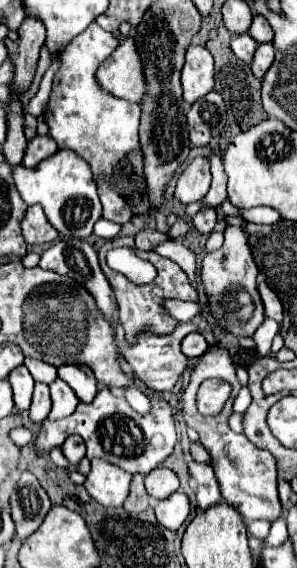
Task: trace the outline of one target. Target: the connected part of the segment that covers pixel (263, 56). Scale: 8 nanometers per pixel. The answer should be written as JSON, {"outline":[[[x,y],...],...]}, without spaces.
{"outline":[[[259,43],[257,45],[257,53],[253,55],[253,61],[251,61],[251,71],[257,79],[261,79],[267,73],[267,69],[271,67],[273,55],[275,55],[275,51],[273,51],[271,43]]]}

